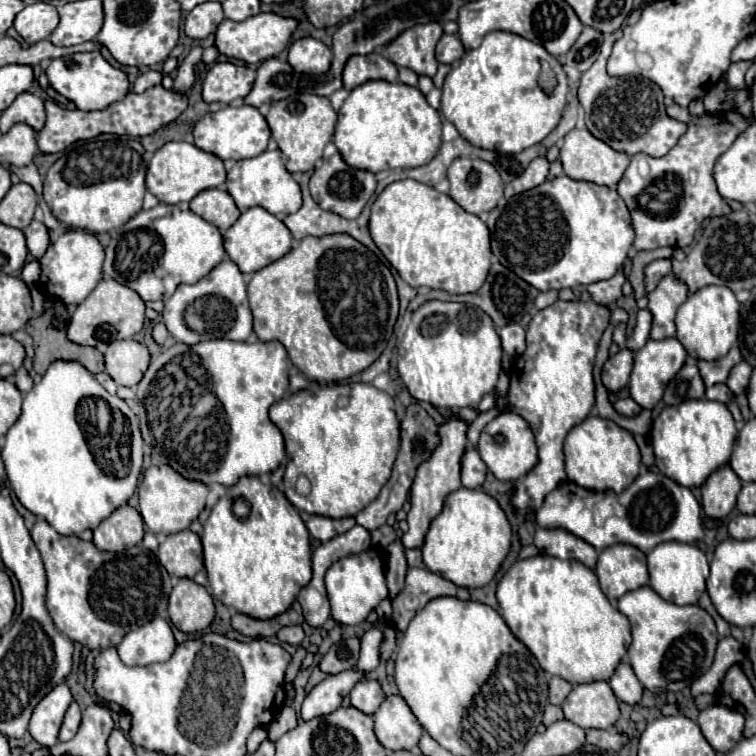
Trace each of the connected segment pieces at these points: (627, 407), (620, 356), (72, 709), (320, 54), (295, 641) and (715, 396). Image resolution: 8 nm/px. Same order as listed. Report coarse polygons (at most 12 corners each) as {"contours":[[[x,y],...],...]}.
{"contours":[[[618,399],[614,409],[624,417],[640,413],[636,401]],[[622,349],[602,367],[608,393],[628,385],[632,351]],[[72,701],[58,739],[70,741],[76,735],[82,711]],[[312,37],[288,49],[288,63],[300,73],[326,73],[330,47]],[[300,625],[284,627],[276,635],[282,643],[300,645],[304,631]],[[728,385],[706,389],[706,399],[730,403],[732,391]]]}

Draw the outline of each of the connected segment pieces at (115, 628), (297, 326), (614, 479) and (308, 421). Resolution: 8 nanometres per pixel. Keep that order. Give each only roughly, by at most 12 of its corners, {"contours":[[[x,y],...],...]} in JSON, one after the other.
{"contours":[[[32,527],[68,639],[118,647],[166,615],[158,557]],[[306,237],[248,283],[254,333],[312,381],[368,369],[390,267]],[[586,417],[564,441],[568,479],[622,493],[638,477],[632,435]],[[370,383],[274,403],[298,511],[356,517],[400,445]]]}

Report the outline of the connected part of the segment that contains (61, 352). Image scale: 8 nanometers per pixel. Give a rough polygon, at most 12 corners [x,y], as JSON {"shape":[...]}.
{"shape":[[54,301],[26,331],[34,339],[34,371],[52,361],[76,361],[104,371],[102,353],[66,339],[68,311]]}

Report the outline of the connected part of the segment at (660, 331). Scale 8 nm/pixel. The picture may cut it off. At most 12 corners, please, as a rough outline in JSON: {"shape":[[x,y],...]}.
{"shape":[[674,273],[648,293],[652,339],[676,335],[688,285]]}

